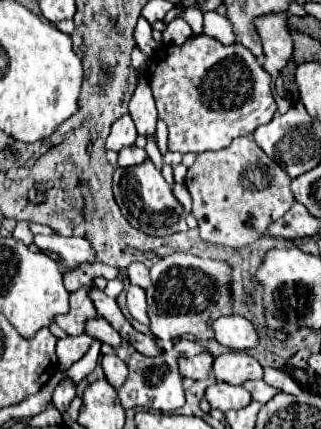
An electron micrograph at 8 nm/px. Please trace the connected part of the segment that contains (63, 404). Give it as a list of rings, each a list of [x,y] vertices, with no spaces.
[[[63,379],[57,387],[55,387],[55,391],[53,391],[53,405],[61,411],[61,413],[65,413],[65,409],[69,407],[69,403],[71,403],[71,399],[75,397],[75,385],[73,385],[73,381],[71,379]]]

